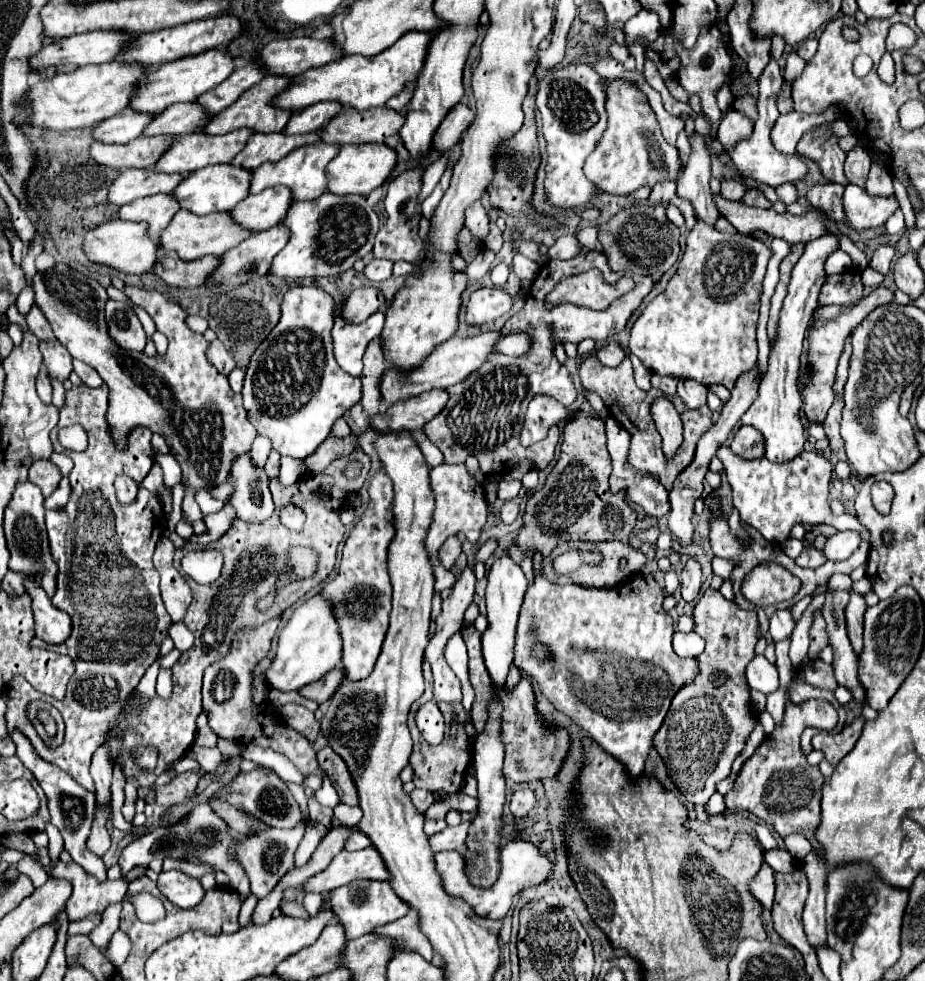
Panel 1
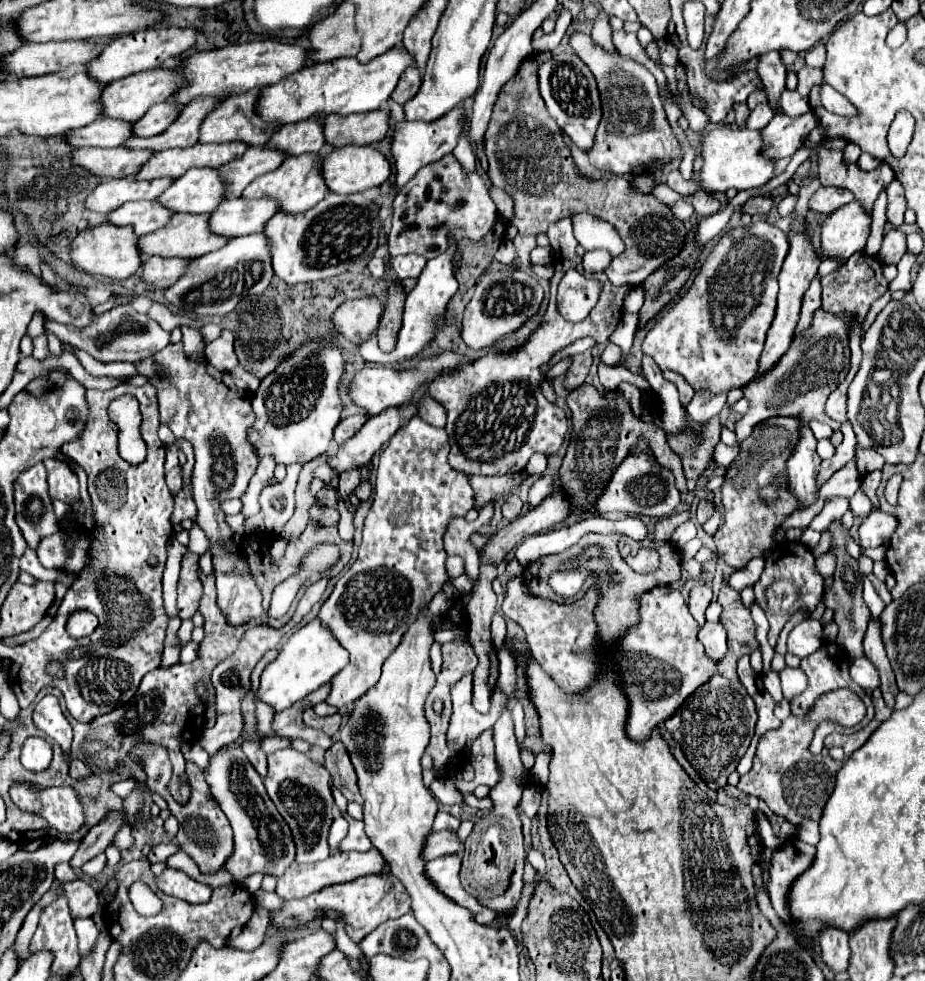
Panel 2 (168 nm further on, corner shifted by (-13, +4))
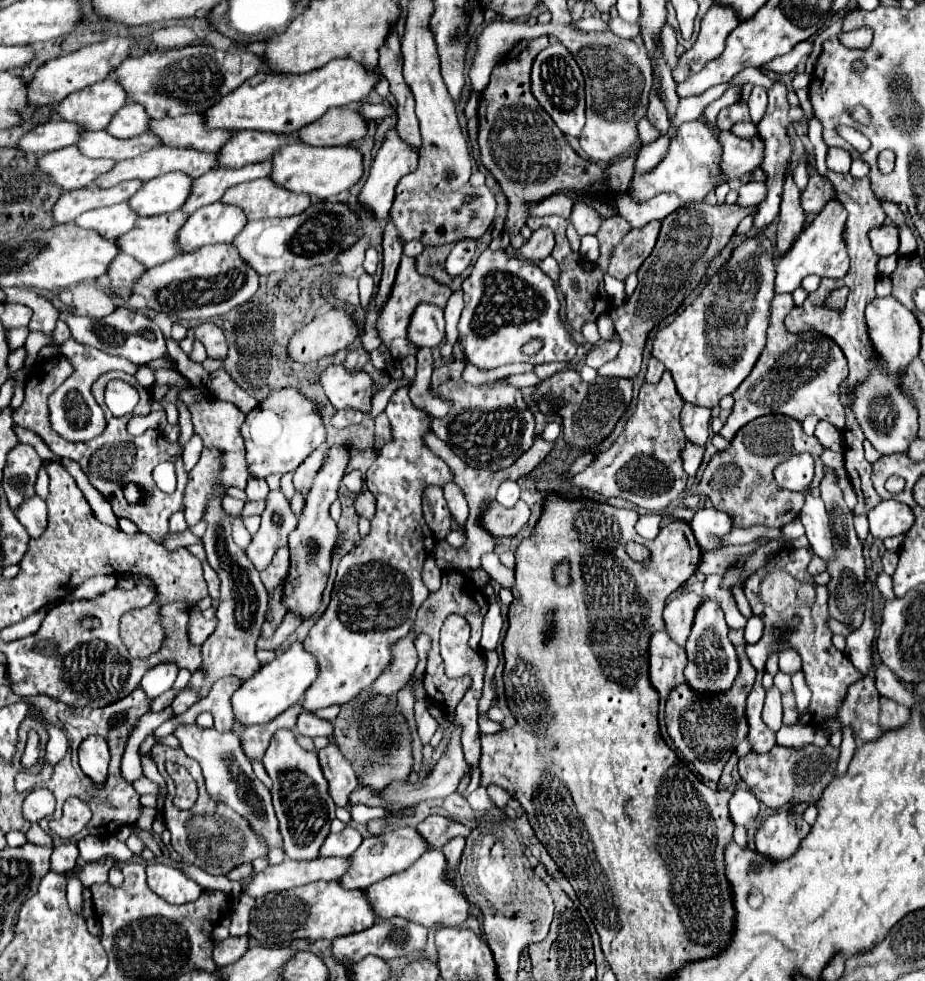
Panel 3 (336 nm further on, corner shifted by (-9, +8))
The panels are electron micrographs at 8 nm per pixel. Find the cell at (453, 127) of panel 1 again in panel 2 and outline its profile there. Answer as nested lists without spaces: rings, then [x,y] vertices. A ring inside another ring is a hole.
[[[457,107],[451,109],[447,115],[433,123],[423,123],[423,121],[403,121],[397,123],[395,139],[393,139],[393,157],[395,157],[395,167],[397,167],[397,181],[395,185],[401,187],[405,185],[423,165],[429,165],[433,161],[439,161],[445,157],[445,153],[453,153],[457,147],[457,141],[461,137],[461,121],[465,121],[465,109]]]

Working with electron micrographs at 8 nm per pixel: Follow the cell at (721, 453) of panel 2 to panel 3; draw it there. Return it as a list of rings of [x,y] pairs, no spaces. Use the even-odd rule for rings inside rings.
[[[789,293],[775,295],[771,301],[771,315],[769,315],[769,329],[767,329],[767,343],[753,367],[753,373],[741,383],[741,389],[733,393],[735,405],[727,423],[721,429],[721,435],[731,441],[733,435],[749,421],[769,415],[781,413],[803,421],[807,415],[817,415],[823,421],[829,421],[837,429],[845,427],[847,407],[841,401],[841,385],[847,379],[847,361],[841,353],[839,345],[815,331],[809,333],[787,333],[783,319],[793,309],[793,299]]]

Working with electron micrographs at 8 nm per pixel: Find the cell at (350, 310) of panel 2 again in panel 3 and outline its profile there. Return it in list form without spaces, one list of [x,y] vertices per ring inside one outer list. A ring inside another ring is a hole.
[[[327,309],[291,337],[287,353],[297,363],[313,363],[347,349],[357,337],[359,329],[351,313],[345,309]]]

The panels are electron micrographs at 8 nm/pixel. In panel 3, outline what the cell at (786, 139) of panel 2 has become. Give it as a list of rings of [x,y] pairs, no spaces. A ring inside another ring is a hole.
[[[719,133],[721,137],[721,173],[725,173],[725,181],[741,179],[745,173],[753,171],[763,157],[763,141],[755,139],[739,139],[733,133]]]

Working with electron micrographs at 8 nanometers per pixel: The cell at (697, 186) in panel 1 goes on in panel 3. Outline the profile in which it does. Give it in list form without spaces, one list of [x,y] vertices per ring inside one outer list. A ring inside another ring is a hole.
[[[665,23],[663,29],[661,29],[661,43],[663,43],[663,49],[665,49],[665,59],[667,63],[671,65],[671,69],[677,67],[677,55],[675,55],[675,47],[677,47],[677,33],[675,29]]]

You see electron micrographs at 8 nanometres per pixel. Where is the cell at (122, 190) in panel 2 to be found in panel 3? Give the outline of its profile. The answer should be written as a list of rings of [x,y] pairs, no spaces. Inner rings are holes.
[[[125,181],[121,185],[115,185],[111,189],[77,189],[77,191],[67,191],[63,193],[57,203],[53,205],[53,219],[57,223],[71,223],[75,221],[81,213],[89,209],[99,209],[105,205],[115,205],[121,201],[129,201],[129,197],[139,191],[143,183],[141,181]]]

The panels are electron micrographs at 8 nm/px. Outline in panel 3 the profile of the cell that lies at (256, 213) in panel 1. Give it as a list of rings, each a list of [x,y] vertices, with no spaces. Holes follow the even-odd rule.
[[[213,203],[197,209],[177,233],[177,247],[181,253],[193,253],[205,245],[231,243],[245,227],[247,219],[241,209],[233,205]]]

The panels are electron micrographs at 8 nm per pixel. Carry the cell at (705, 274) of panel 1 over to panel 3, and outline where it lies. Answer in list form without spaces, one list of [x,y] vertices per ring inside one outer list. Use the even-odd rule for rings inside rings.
[[[755,235],[735,249],[733,257],[715,277],[711,277],[709,285],[685,309],[685,313],[681,313],[673,323],[669,323],[665,329],[657,333],[653,341],[653,357],[657,357],[671,371],[677,393],[685,403],[713,409],[717,407],[721,397],[731,395],[741,385],[741,381],[751,373],[753,365],[757,363],[757,357],[765,347],[769,303],[773,299],[773,281],[775,281],[773,245],[767,237]]]

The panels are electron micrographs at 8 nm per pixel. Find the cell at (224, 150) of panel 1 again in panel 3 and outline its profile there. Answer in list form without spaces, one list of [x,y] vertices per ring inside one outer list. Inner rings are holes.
[[[157,145],[157,149],[149,149],[149,151],[141,153],[139,157],[115,163],[113,169],[109,173],[105,173],[105,177],[97,177],[97,181],[93,181],[93,185],[109,189],[109,187],[115,187],[115,185],[119,185],[123,181],[129,181],[129,179],[149,181],[153,177],[171,173],[171,171],[181,171],[181,173],[195,179],[195,177],[201,177],[203,173],[207,173],[209,169],[213,169],[213,165],[215,165],[215,155],[211,155],[211,153],[201,153],[201,151],[193,151],[193,149],[173,149],[173,147]]]

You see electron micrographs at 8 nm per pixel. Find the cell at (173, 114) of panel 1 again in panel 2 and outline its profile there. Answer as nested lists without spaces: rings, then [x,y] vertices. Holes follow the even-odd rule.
[[[171,101],[153,105],[153,109],[149,109],[145,117],[141,117],[135,123],[135,135],[137,137],[155,137],[157,133],[165,133],[165,129],[169,129],[169,125],[177,119],[177,113],[181,109],[183,109],[181,105],[173,105]]]

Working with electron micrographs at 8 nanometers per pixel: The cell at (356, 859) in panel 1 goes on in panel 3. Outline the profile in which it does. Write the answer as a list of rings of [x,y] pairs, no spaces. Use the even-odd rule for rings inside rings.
[[[327,857],[313,861],[293,861],[285,859],[279,865],[269,865],[265,871],[253,875],[249,885],[243,889],[249,897],[257,899],[271,891],[285,891],[311,881],[331,881],[339,879],[349,867],[349,859]]]

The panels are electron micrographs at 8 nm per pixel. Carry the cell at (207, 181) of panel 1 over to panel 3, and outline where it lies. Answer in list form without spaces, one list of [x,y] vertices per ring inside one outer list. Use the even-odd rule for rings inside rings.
[[[167,173],[141,185],[141,189],[127,201],[139,217],[161,215],[181,209],[191,193],[191,177],[185,173]]]

